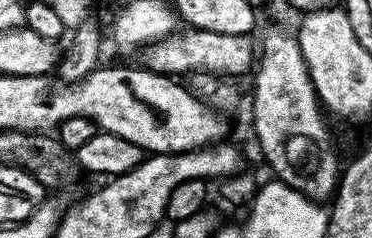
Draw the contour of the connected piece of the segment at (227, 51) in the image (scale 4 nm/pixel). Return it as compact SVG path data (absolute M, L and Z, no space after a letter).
M194 28L184 29L182 32L170 34L160 42L146 47L142 51L142 69L151 70L154 74L168 76L190 76L196 72L213 74L216 76L231 76L227 74L247 74L253 70L253 50L251 54L251 38L246 34L225 36L217 32L205 32Z

